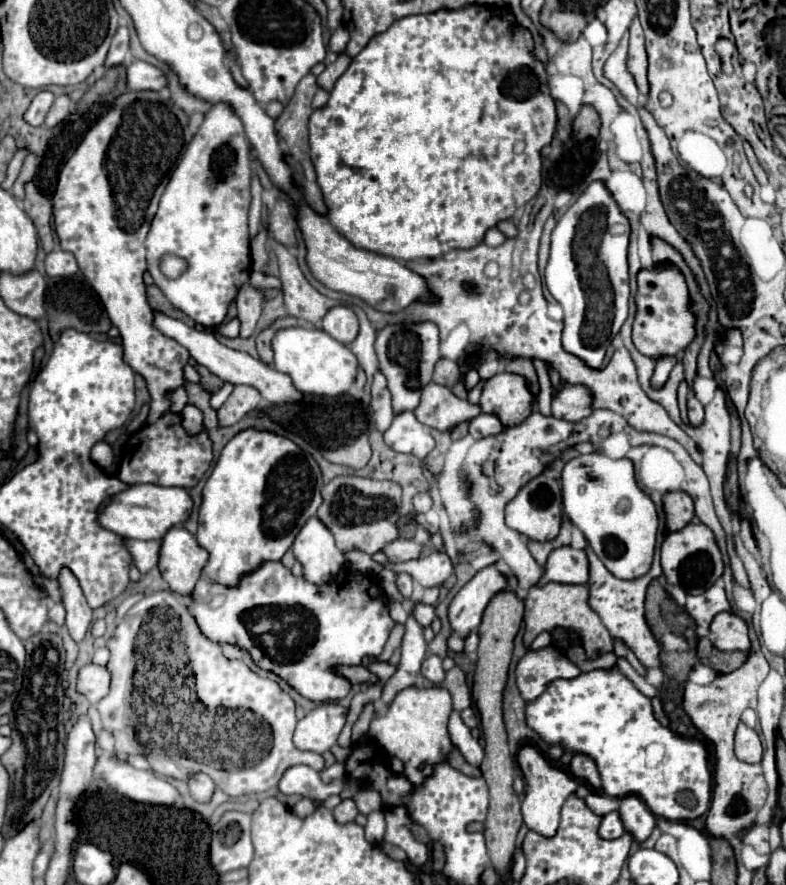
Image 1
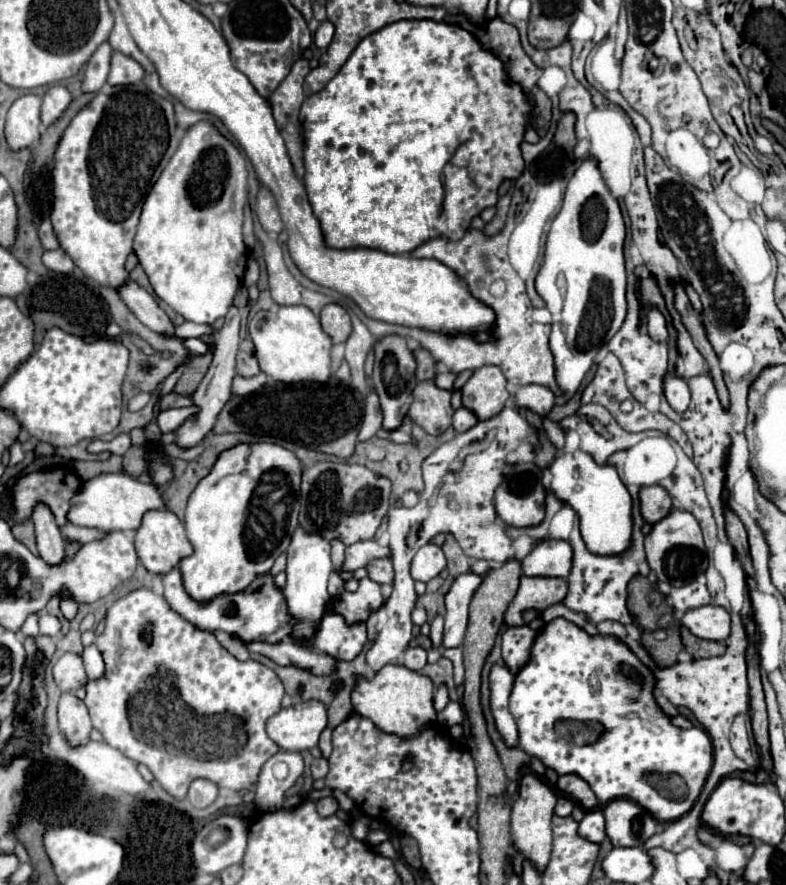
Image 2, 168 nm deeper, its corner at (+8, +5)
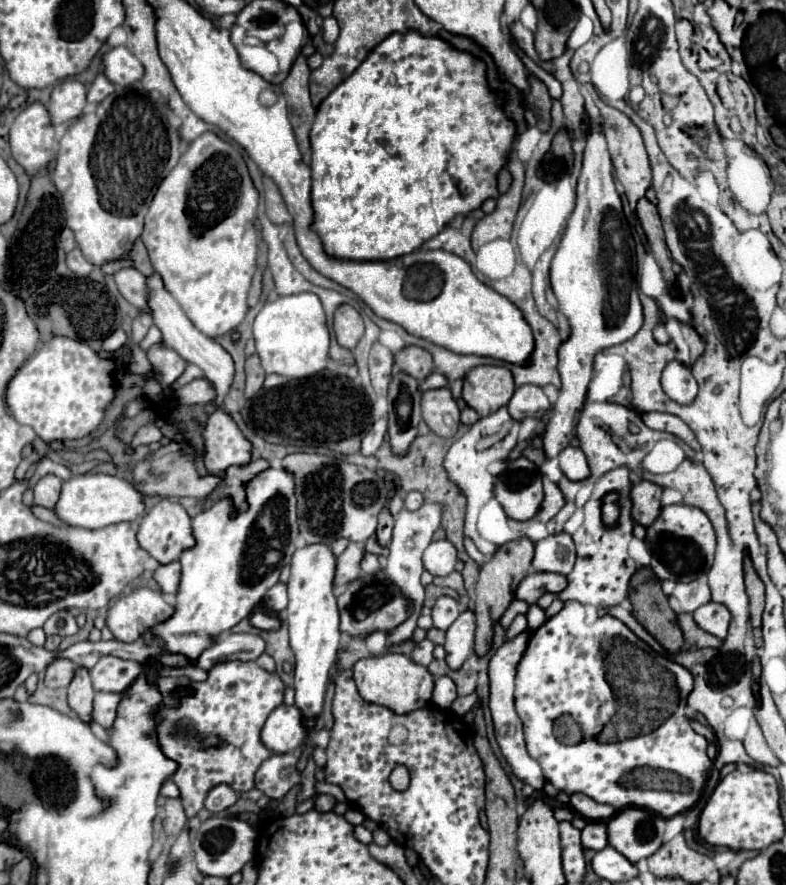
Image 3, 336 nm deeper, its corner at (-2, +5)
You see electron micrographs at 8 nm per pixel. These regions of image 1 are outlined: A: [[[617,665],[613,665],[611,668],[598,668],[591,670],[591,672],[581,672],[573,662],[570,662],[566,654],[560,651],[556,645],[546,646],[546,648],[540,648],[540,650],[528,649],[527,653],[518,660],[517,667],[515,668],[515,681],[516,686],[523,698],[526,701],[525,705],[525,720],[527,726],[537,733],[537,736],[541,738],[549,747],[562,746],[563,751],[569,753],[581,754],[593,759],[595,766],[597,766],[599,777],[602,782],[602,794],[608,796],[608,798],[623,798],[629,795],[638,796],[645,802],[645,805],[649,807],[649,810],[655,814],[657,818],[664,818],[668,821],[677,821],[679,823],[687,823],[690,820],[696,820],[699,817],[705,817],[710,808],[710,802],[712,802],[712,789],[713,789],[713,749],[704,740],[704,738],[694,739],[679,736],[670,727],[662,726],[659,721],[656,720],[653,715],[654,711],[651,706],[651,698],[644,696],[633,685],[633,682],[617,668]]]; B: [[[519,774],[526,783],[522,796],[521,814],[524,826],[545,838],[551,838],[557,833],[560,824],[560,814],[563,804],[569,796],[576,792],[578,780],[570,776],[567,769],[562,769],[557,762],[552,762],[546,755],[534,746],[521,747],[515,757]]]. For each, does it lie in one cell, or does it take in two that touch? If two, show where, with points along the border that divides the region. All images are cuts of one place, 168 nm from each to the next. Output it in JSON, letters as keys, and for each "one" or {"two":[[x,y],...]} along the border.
{"A":{"two":[[581,672],[574,677],[557,677],[553,679],[536,697],[526,701]]},"B":"one"}

